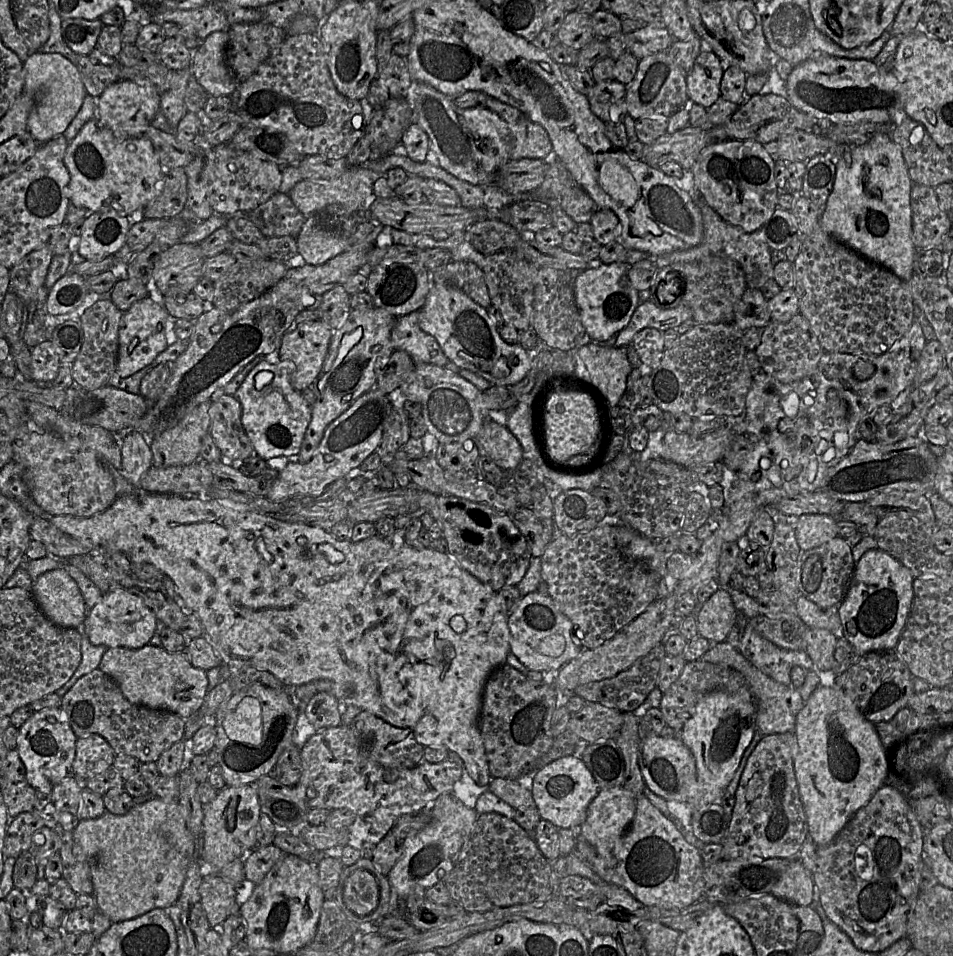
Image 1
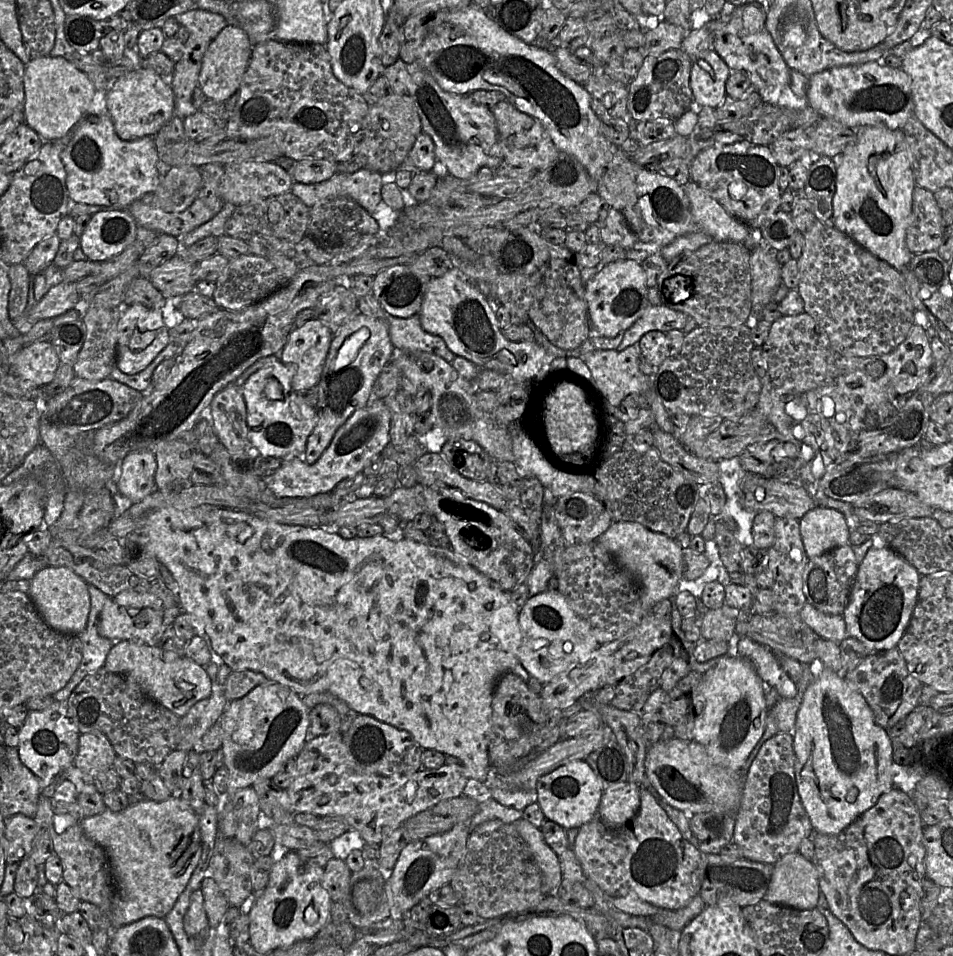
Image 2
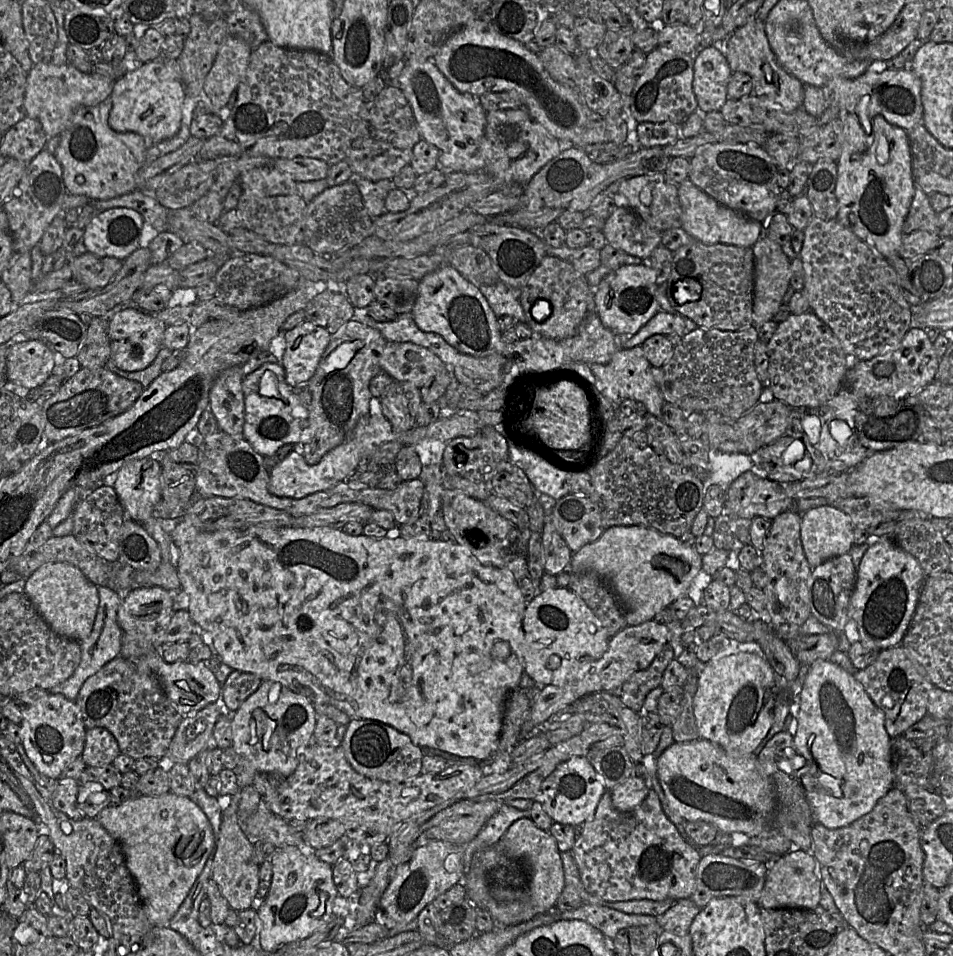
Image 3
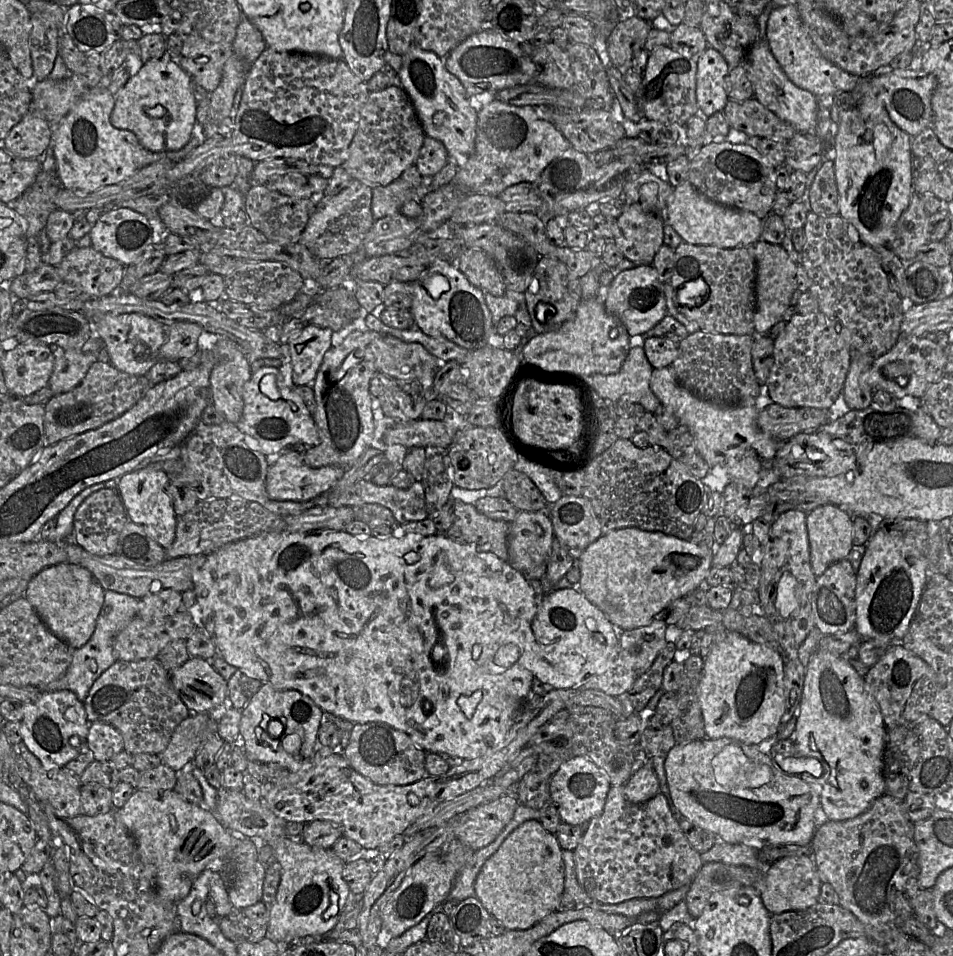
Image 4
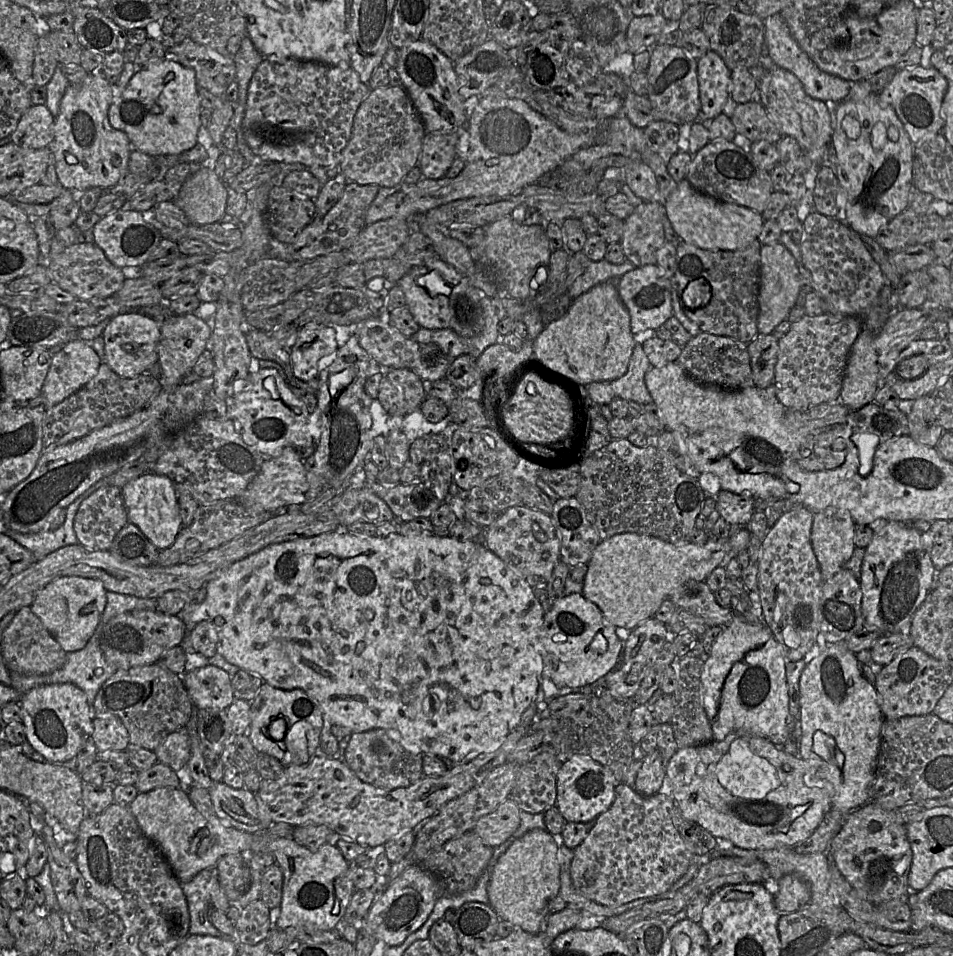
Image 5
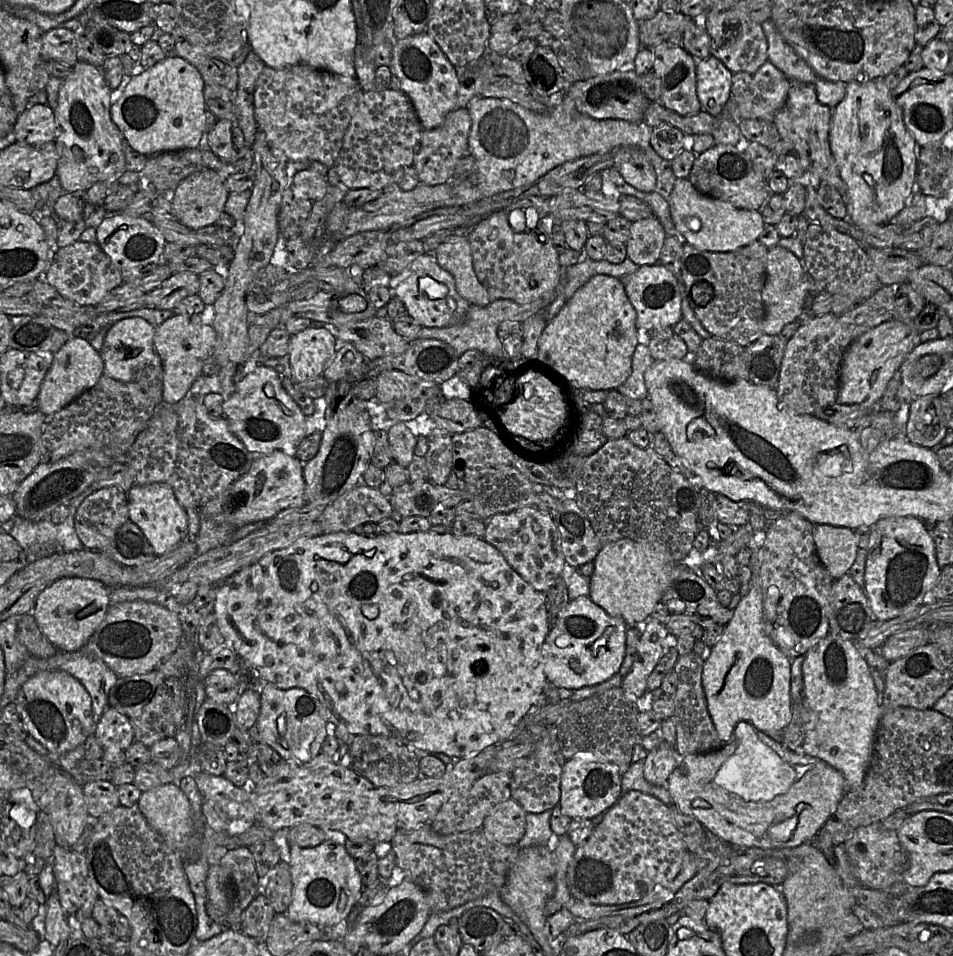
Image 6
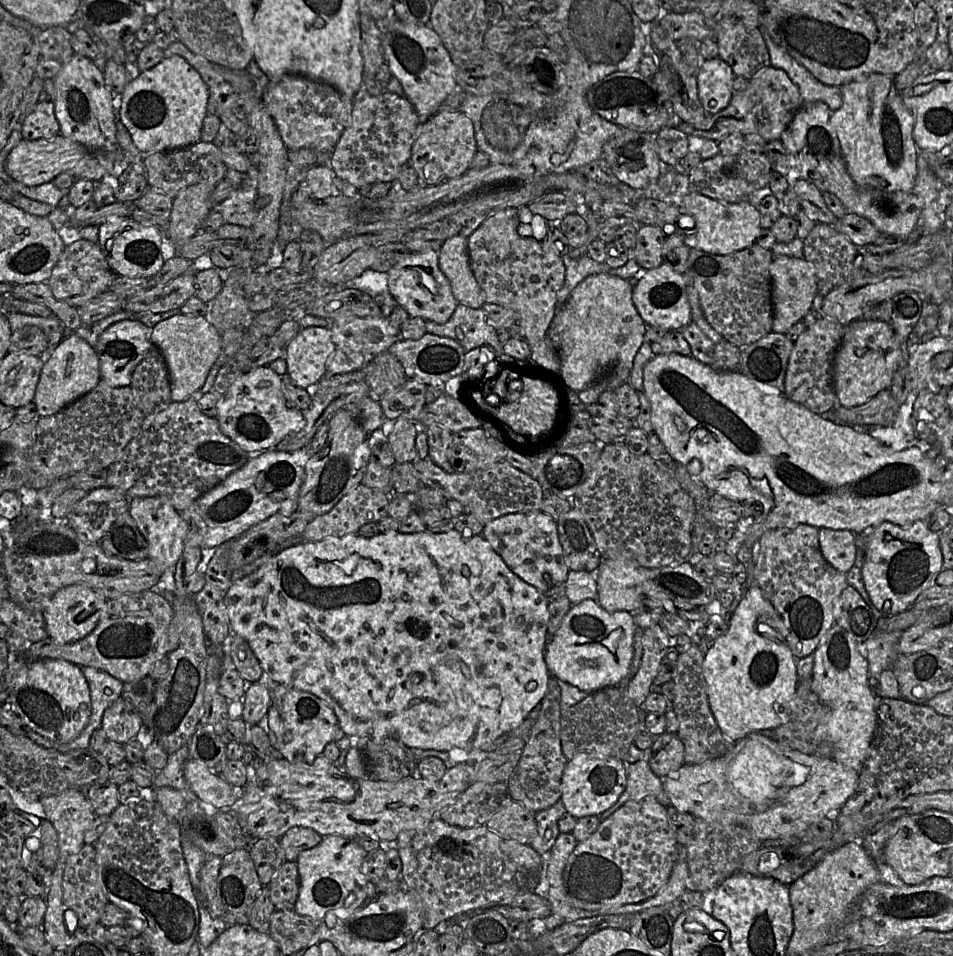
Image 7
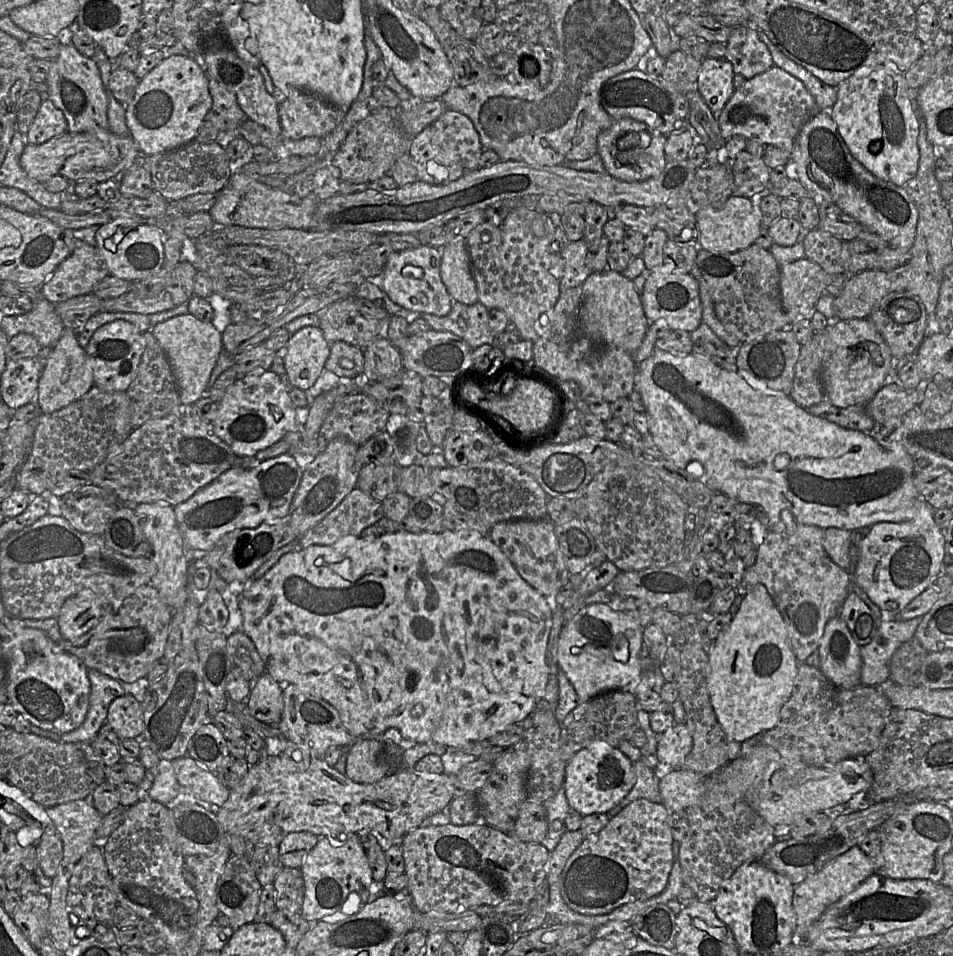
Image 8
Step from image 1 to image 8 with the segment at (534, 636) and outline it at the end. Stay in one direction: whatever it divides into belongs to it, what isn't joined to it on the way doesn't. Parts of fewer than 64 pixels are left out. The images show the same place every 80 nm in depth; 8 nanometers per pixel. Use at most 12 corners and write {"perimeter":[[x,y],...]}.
{"perimeter":[[603,603],[563,625],[559,669],[579,703],[633,694],[643,628]]}

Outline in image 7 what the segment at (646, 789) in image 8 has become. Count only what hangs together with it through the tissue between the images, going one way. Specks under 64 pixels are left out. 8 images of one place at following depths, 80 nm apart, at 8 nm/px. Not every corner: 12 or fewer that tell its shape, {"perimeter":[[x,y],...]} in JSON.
{"perimeter":[[647,760],[627,764],[627,784],[617,802],[601,813],[604,821],[626,801],[654,797],[671,801],[663,779]]}

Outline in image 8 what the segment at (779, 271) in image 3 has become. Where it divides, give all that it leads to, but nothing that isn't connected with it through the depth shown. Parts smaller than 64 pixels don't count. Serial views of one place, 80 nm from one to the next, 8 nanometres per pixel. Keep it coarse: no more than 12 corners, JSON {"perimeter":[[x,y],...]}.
{"perimeter":[[807,258],[782,265],[789,327],[810,319],[833,276]]}

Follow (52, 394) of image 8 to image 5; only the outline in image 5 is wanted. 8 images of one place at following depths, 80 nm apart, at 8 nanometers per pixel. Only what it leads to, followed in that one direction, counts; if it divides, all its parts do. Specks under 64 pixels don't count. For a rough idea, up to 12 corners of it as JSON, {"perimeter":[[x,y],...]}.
{"perimeter":[[72,339],[54,354],[42,387],[53,407],[98,372],[93,348]]}

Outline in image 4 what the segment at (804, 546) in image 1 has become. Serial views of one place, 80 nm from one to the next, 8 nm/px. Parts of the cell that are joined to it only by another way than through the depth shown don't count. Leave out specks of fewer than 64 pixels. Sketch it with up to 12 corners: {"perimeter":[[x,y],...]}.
{"perimeter":[[825,504],[807,513],[811,567],[847,559],[853,517]]}

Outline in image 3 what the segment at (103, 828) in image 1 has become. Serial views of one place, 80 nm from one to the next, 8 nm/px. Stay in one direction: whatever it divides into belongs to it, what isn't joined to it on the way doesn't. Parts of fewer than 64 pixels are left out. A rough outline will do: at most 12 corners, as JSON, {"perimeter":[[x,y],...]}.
{"perimeter":[[169,791],[95,819],[120,843],[141,906],[170,920],[215,847]]}

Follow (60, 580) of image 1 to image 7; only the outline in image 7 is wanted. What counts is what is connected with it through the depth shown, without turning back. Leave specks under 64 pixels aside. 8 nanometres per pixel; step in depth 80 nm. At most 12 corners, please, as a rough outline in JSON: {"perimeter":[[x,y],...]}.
{"perimeter":[[83,584],[58,590],[42,611],[48,637],[76,642],[107,599]]}

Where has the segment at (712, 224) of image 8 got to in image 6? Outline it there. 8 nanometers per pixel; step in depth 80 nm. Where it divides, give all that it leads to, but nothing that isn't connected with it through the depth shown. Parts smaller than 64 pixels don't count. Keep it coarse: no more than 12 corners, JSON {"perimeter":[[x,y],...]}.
{"perimeter":[[673,184],[670,218],[686,242],[734,251],[758,240],[759,208]]}

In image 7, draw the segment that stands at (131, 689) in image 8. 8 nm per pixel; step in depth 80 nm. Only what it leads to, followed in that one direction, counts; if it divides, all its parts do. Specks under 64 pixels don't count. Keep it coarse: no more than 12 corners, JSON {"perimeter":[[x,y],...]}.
{"perimeter":[[95,667],[81,669],[91,696],[89,722],[76,739],[54,743],[29,729],[37,745],[61,753],[88,748],[104,711],[124,683]]}

